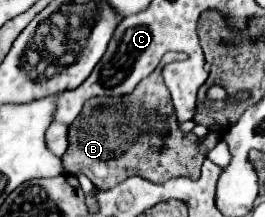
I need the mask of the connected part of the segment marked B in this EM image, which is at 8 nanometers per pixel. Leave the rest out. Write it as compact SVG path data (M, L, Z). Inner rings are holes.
M168 53L152 75L128 95L122 97L92 97L84 103L82 113L70 125L70 147L62 161L70 175L86 173L96 189L112 189L132 175L148 181L162 183L178 175L200 177L200 167L206 153L214 147L216 139L210 135L202 145L196 143L194 133L180 129L176 113L172 111L170 93L162 79L164 65L186 59L184 53ZM164 147L164 151L158 151Z

